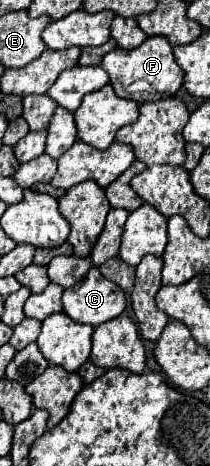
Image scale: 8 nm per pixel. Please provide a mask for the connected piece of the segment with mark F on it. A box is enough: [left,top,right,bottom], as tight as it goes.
[101,36,183,104]

